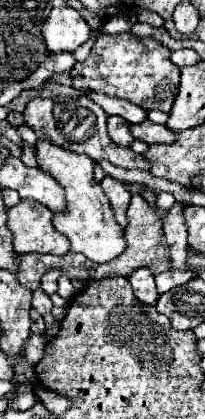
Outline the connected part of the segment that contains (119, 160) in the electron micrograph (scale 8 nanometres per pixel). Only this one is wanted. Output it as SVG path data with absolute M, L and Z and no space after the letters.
M81 96L81 98L33 98L27 104L27 110L23 112L23 120L27 126L31 126L35 132L41 132L49 136L51 142L77 152L77 154L87 154L95 162L99 160L109 160L111 164L119 168L139 168L139 170L149 170L151 162L143 154L133 152L131 148L121 148L111 142L107 134L107 112L95 104L93 100Z

